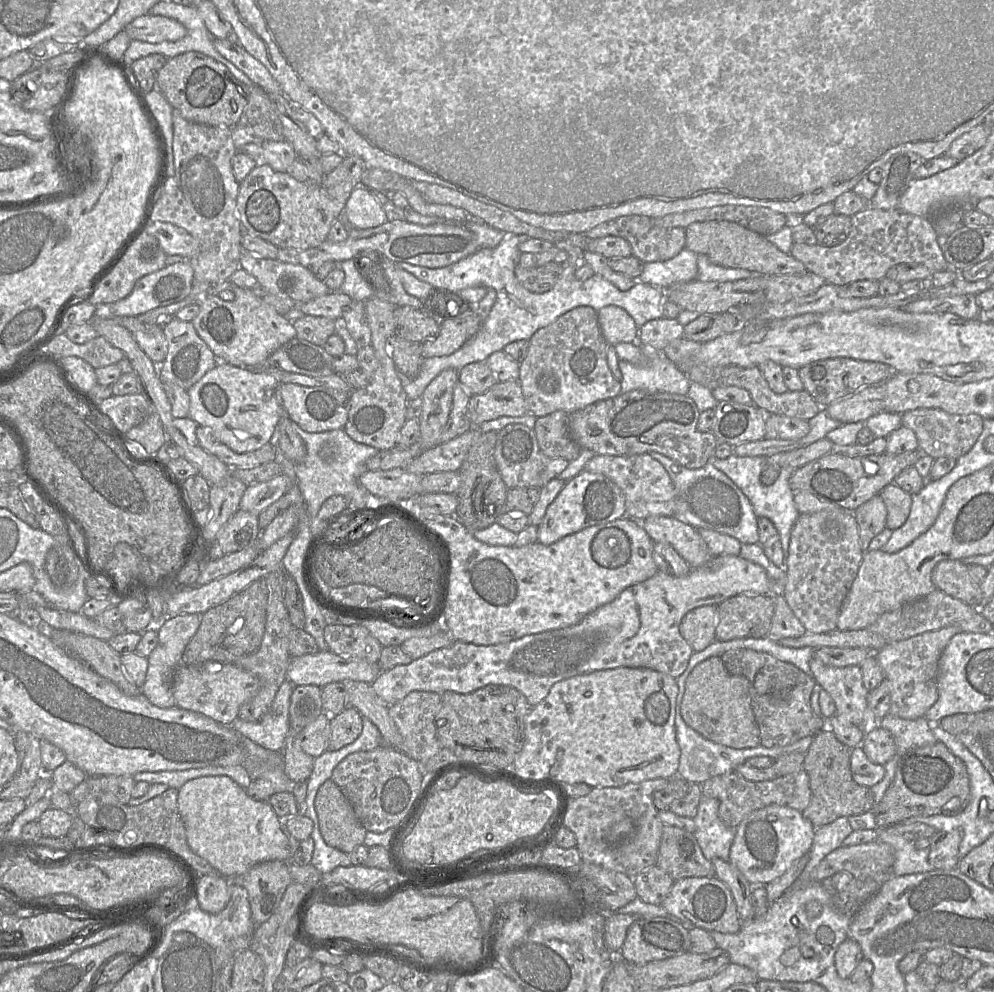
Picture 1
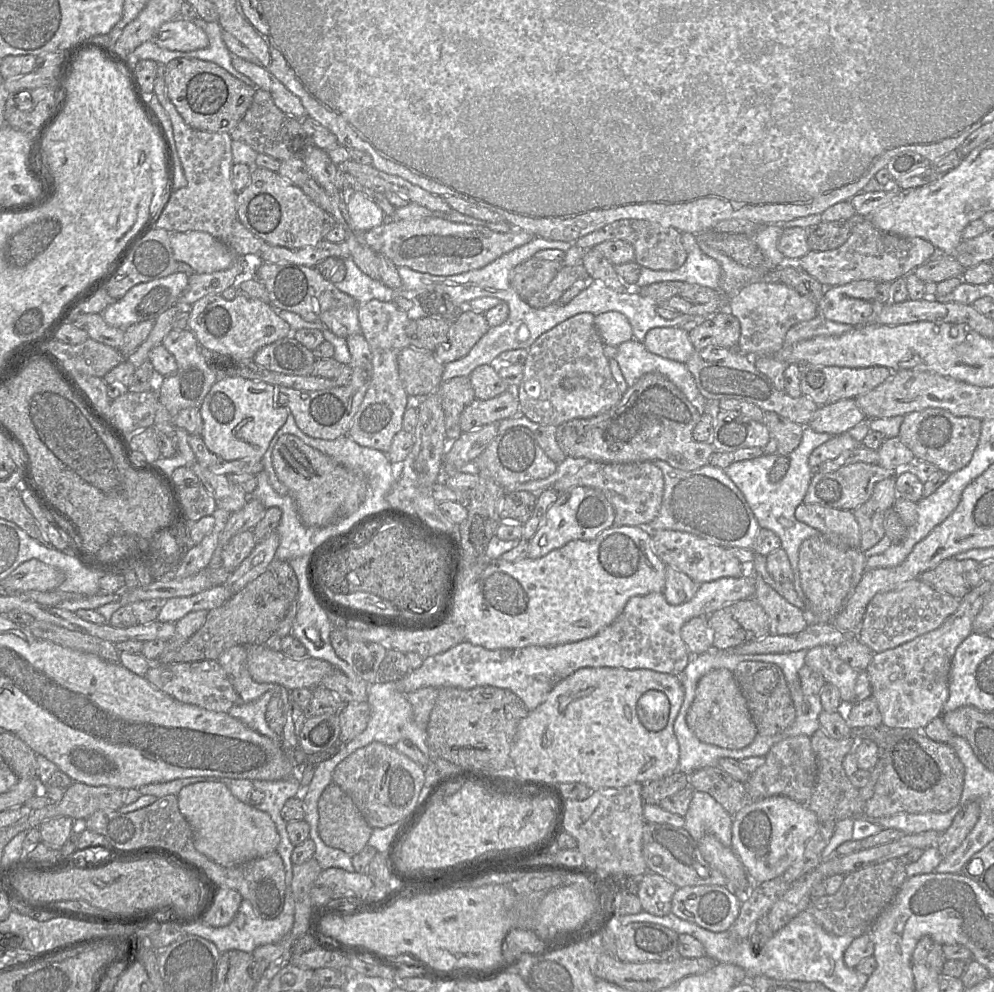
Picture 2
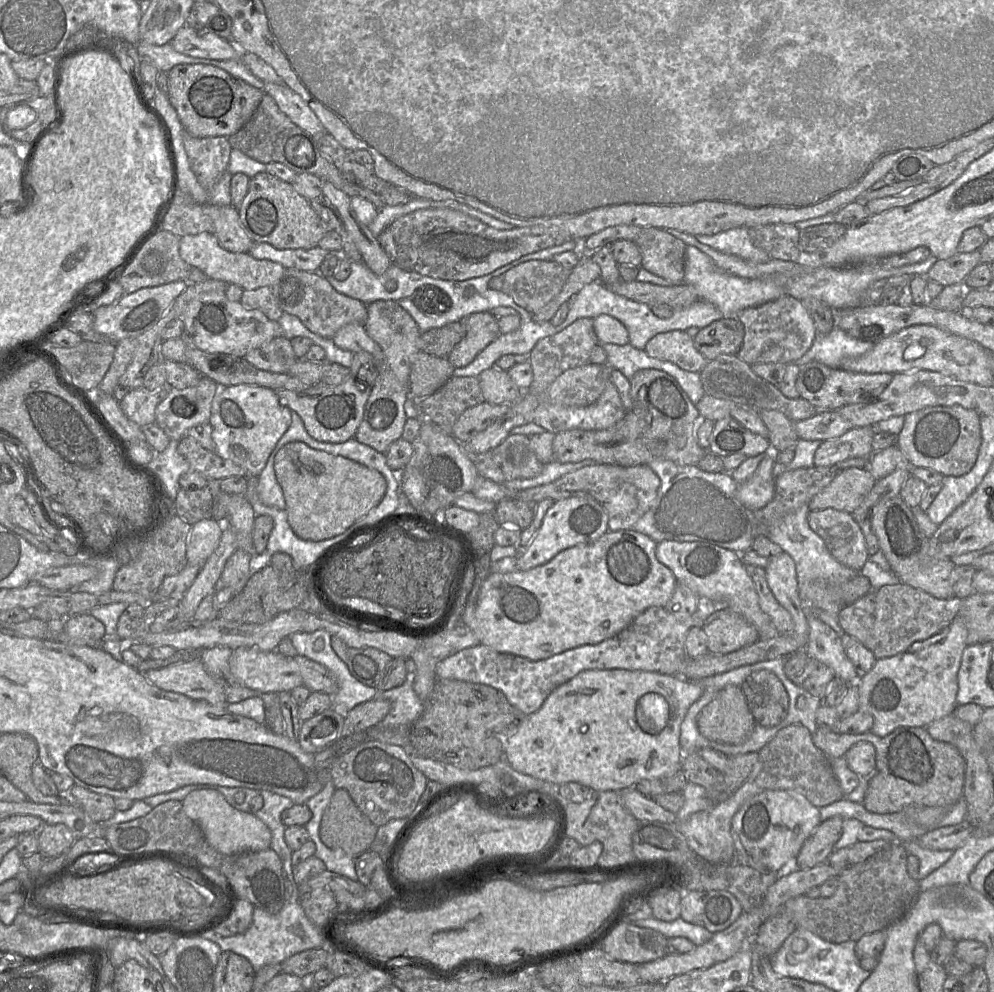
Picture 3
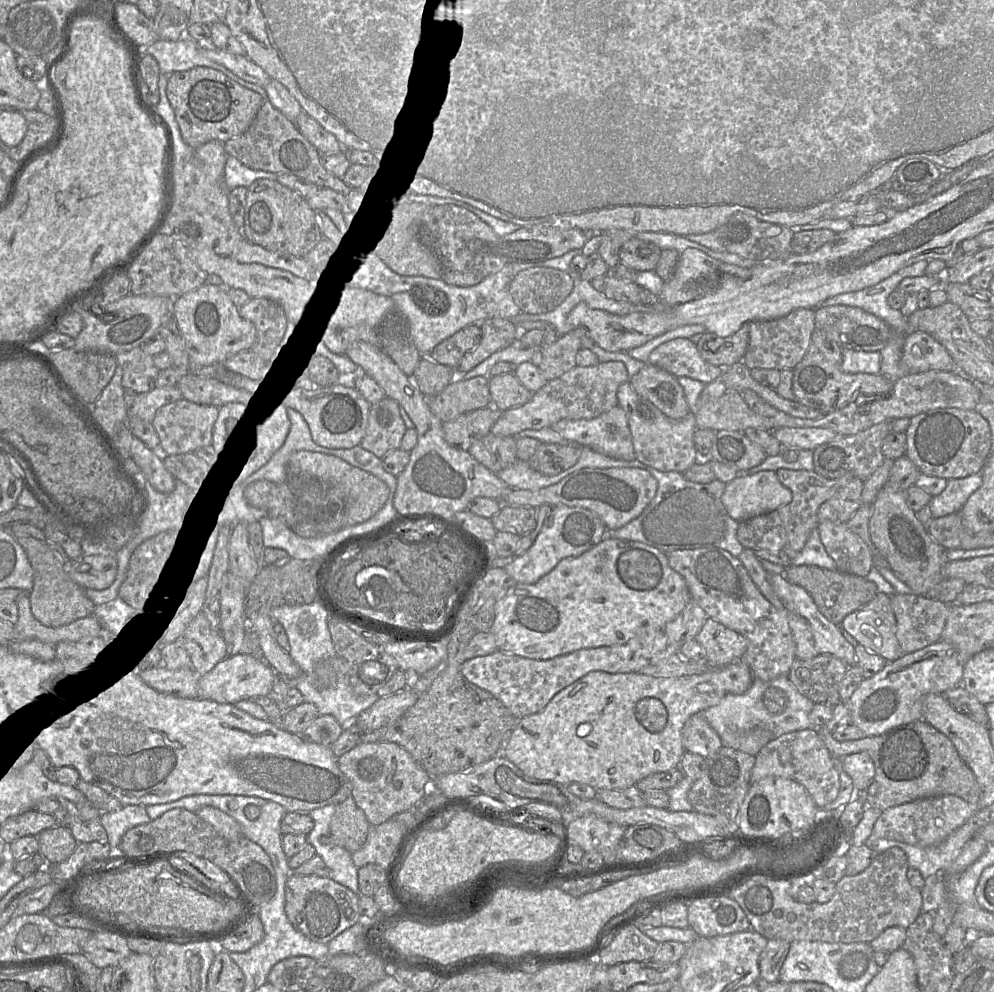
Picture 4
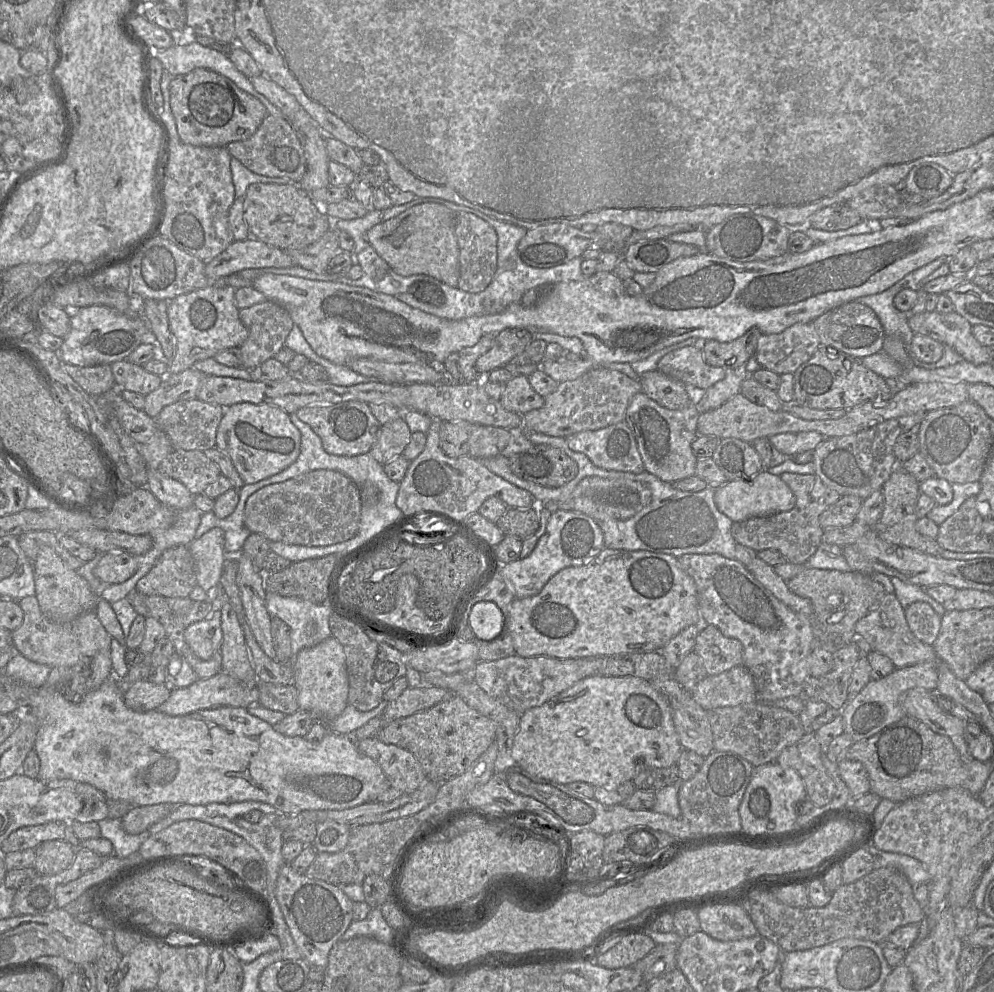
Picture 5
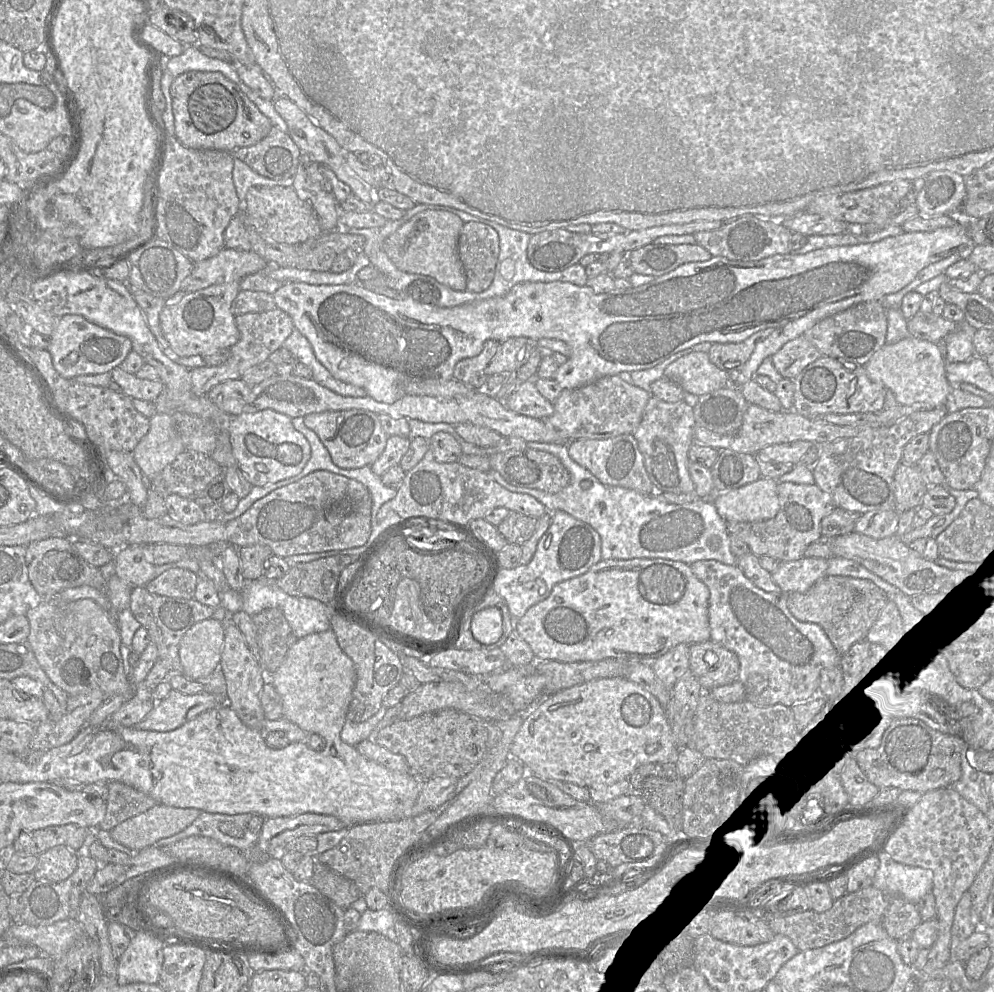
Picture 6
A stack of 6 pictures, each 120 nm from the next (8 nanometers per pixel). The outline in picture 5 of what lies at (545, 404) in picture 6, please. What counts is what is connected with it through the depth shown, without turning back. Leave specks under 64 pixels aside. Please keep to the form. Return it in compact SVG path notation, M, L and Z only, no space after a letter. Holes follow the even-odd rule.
M516 375L505 383L499 401L506 410L524 415L541 408L545 403L545 397L532 388L527 376Z

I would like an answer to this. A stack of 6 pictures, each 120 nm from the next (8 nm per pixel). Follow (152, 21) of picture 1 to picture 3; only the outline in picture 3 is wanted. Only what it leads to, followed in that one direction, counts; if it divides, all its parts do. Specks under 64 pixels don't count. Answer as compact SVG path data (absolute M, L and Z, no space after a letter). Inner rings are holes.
M186 24L177 31L170 44L177 52L192 57L214 60L241 59L241 51L234 41L230 43L210 31L199 33Z

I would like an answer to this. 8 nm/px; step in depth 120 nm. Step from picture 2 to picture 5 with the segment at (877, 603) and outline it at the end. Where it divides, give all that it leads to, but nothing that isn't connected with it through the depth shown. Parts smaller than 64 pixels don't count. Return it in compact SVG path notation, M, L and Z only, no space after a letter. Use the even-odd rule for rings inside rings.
M923 601L910 604L904 609L904 614L915 637L924 644L932 646L941 627L941 616Z

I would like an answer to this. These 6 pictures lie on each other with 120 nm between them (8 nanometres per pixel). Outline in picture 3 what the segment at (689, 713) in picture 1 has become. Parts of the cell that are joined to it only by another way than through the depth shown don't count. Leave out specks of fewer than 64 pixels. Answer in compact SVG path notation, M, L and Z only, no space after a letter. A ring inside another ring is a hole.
M727 685L697 717L699 732L719 743L739 745L752 734L756 725L741 687Z

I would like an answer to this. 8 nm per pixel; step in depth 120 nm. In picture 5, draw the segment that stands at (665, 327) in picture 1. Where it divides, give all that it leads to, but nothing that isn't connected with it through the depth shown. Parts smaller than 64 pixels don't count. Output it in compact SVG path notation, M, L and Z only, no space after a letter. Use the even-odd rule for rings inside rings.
M685 346L664 355L657 364L657 370L703 390L726 375L724 368L708 365L702 351L694 346Z

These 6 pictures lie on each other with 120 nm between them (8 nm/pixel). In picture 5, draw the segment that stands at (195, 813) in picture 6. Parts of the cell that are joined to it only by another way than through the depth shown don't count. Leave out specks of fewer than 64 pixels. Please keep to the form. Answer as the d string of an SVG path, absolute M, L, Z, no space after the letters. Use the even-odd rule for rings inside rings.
M162 803L135 807L122 818L122 827L128 834L140 834L168 816L176 806L179 805Z

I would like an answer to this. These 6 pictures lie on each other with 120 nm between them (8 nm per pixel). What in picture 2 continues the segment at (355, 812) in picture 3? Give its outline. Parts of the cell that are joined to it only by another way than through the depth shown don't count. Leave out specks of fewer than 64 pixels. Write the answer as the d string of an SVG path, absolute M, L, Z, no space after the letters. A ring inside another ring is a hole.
M332 782L324 789L317 808L318 832L328 847L342 850L352 857L367 845L373 828L366 822L352 799L337 784Z

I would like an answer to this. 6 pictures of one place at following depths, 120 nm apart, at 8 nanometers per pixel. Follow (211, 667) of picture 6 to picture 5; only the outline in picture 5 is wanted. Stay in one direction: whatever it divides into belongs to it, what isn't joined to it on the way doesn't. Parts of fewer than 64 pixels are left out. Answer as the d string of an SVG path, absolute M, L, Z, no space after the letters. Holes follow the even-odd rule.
M214 608L208 617L189 625L184 639L194 654L202 660L210 659L220 651L222 642L221 611Z

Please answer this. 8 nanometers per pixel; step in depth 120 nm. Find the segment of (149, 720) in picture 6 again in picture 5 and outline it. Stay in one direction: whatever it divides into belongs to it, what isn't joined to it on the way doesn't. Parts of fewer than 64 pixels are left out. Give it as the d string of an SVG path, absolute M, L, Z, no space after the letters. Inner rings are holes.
M224 671L207 678L197 679L193 684L184 688L173 688L169 698L157 709L169 716L183 716L199 710L217 708L222 706L243 707L258 704L258 686L247 686L241 681L228 675Z

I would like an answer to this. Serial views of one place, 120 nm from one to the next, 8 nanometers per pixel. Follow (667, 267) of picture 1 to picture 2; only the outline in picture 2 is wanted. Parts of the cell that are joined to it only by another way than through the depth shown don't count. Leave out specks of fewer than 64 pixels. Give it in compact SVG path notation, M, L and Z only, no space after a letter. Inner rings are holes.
M696 237L696 249L687 253L687 259L685 263L677 270L651 270L646 267L641 267L640 275L637 280L636 288L647 286L657 282L663 281L683 281L701 286L709 287L711 289L720 291L725 298L729 298L736 293L736 287L724 286L724 275L720 264L713 258L707 256L702 252L702 249L697 243Z

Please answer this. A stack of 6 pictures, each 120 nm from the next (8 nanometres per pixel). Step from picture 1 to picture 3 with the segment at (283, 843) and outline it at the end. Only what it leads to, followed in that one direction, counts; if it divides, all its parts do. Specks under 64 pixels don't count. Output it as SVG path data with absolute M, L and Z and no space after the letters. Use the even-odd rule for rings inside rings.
M194 790L181 803L184 813L201 828L209 845L219 853L236 855L270 848L270 829L255 815L233 808L217 790Z

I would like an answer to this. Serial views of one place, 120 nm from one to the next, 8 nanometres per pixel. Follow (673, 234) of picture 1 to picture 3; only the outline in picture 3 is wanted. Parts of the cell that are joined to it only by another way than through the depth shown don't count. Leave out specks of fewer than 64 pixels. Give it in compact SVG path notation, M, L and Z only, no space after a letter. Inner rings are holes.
M635 225L611 226L585 238L586 251L594 252L604 245L612 244L619 239L630 240L637 245L642 256L642 268L670 281L672 285L685 284L682 281L685 269L686 245L680 239L663 229Z

